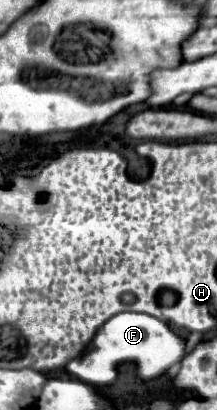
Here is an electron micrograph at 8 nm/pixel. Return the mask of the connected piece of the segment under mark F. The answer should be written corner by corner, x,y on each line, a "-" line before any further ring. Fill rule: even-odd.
118,313
96,331
92,345
88,345
80,357
72,359
66,365
66,371
84,383
106,387
116,381
118,367
122,363
134,363
142,379
154,379
164,375
174,363
182,359
184,345
186,341
172,333
170,327
156,317
146,313

